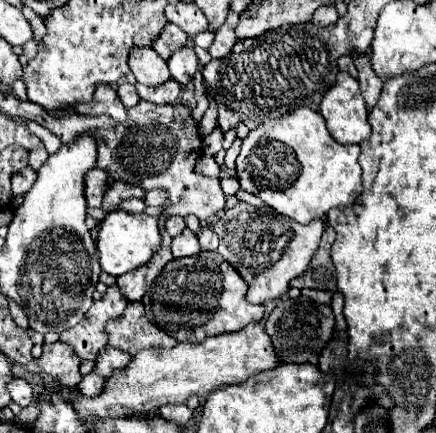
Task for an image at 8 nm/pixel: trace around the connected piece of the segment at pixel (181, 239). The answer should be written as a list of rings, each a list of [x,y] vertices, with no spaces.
[[[188,228],[184,232],[180,232],[180,236],[176,236],[172,240],[172,254],[174,258],[184,258],[184,256],[194,256],[200,252],[198,246],[198,238],[194,232],[190,232]]]

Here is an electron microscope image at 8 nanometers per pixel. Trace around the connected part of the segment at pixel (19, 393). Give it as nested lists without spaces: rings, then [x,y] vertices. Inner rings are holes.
[[[12,378],[12,380],[8,382],[8,392],[10,392],[12,400],[14,400],[18,406],[22,406],[22,408],[30,406],[32,400],[34,400],[32,386],[30,386],[26,380],[22,380],[22,378]]]

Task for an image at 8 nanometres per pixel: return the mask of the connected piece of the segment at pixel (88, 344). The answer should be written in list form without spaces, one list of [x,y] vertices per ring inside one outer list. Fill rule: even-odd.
[[[118,284],[108,286],[102,300],[96,300],[86,316],[70,330],[60,334],[60,340],[74,346],[76,354],[84,360],[96,360],[98,352],[108,344],[106,324],[116,316],[122,316],[128,300],[124,300]]]

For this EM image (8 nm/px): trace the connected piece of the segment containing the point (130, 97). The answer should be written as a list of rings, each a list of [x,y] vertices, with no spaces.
[[[128,82],[118,84],[118,96],[120,96],[120,100],[122,100],[122,104],[126,108],[132,108],[132,106],[136,106],[140,102],[140,96],[138,96],[136,88],[132,84],[128,84]]]

